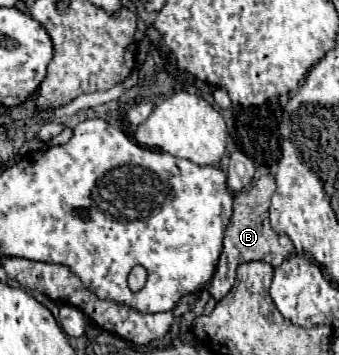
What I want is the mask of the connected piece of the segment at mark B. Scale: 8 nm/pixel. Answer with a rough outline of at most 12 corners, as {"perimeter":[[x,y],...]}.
{"perimeter":[[274,177],[234,195],[210,293],[232,289],[240,263],[278,267],[294,253],[268,221]]}

